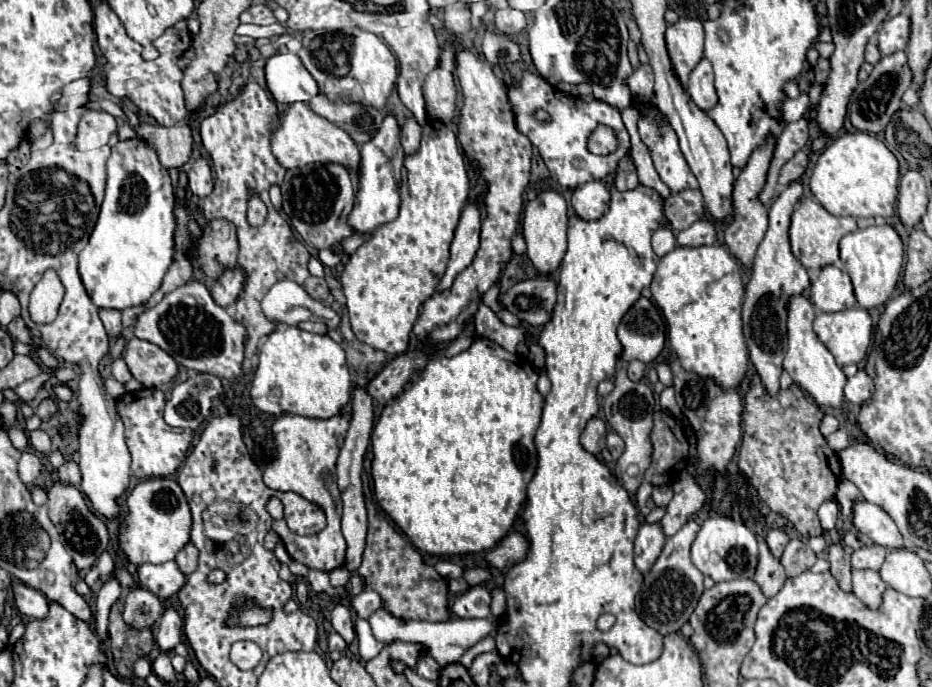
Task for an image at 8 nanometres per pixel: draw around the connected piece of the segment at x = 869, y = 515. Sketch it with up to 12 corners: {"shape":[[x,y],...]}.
{"shape":[[866,499],[852,503],[854,527],[886,549],[904,547],[892,517]]}

